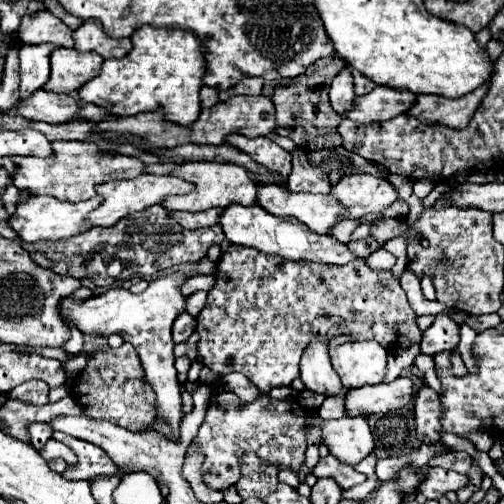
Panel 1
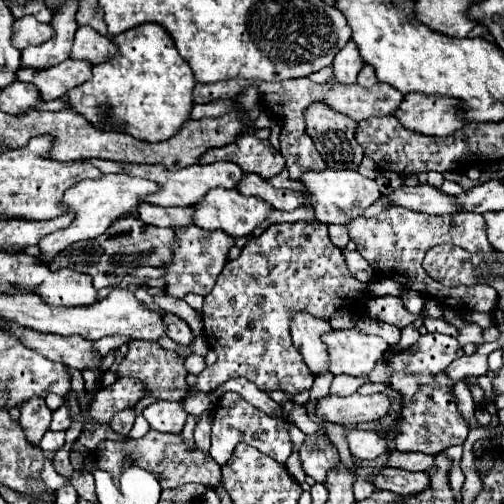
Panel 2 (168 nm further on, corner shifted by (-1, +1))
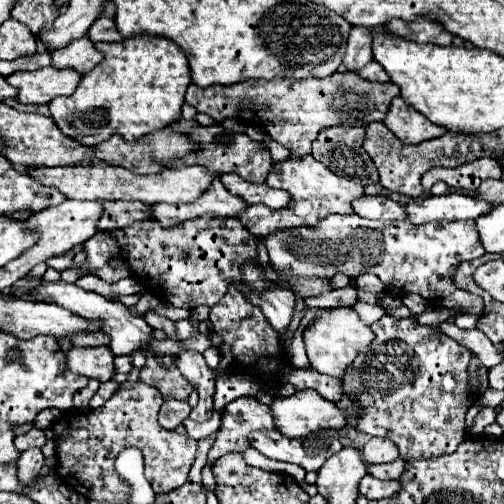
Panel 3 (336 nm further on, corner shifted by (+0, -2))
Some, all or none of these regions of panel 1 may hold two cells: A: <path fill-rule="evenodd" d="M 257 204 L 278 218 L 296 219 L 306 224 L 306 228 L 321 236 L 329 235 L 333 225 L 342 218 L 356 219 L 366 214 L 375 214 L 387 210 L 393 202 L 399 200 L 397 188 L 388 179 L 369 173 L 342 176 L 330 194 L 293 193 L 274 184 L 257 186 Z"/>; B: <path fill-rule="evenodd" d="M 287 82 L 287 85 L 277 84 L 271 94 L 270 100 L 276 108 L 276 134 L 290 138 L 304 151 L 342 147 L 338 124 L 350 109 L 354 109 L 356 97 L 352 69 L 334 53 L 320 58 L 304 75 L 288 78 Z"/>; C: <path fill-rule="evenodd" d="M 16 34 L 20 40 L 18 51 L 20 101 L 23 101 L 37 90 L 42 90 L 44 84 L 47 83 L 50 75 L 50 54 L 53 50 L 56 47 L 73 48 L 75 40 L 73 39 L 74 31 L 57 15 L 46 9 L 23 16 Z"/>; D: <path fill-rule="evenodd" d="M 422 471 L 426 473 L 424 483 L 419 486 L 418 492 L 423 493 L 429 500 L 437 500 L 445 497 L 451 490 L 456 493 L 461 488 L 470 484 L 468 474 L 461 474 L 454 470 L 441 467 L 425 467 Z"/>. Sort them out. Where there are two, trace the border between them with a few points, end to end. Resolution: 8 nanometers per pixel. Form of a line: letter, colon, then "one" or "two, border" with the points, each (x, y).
A: two, border (332, 193), (343, 208), (341, 212), (343, 217)
B: two, border (346, 65), (331, 80), (327, 93), (331, 108), (341, 117)
C: two, border (20, 44), (47, 42), (55, 47)
D: one

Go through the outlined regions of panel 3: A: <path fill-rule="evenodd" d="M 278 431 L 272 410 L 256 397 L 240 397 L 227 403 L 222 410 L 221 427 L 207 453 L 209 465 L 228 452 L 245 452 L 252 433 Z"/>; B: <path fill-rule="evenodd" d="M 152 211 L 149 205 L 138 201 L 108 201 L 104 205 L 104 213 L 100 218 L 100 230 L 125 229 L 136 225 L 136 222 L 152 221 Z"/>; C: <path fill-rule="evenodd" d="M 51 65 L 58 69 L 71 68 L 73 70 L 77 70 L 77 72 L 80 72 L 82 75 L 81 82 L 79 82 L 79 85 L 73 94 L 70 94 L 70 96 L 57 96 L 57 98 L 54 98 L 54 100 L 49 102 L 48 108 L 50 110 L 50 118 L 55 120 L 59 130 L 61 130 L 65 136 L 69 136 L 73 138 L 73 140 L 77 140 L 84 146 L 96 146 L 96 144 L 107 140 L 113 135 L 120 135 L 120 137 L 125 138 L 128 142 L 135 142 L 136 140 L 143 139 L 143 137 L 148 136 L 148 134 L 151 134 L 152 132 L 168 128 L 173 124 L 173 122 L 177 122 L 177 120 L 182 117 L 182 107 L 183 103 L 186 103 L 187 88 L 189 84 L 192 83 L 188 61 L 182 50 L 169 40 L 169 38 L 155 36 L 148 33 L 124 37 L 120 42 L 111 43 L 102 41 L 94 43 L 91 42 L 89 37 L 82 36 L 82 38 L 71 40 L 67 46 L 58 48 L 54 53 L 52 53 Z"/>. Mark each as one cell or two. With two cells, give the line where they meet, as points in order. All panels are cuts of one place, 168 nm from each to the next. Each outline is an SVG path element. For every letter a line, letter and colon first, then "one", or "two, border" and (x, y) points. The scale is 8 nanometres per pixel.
A: one
B: one
C: two, border (95, 43), (94, 46), (103, 56), (102, 60), (82, 75)

